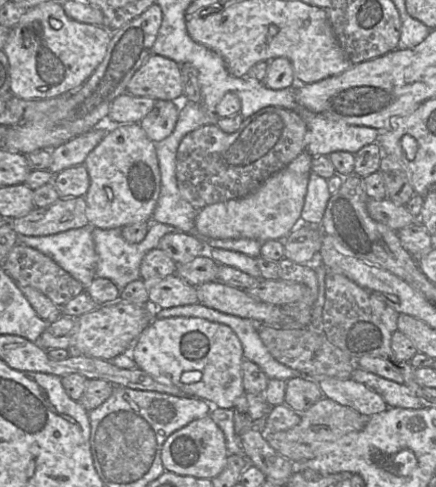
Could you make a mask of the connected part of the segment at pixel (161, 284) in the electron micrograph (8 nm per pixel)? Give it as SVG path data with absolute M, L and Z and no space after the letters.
M177 274L158 281L144 280L148 290L148 302L158 308L172 308L199 303L196 287Z

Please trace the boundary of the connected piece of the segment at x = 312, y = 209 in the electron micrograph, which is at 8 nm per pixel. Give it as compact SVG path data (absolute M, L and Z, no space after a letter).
M312 172L301 213L301 223L320 227L331 196L328 181Z

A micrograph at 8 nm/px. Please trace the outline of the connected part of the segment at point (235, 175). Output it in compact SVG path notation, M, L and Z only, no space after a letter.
M274 106L244 119L240 128L231 134L223 132L216 124L202 126L184 136L178 147L176 176L179 192L197 210L243 198L307 149L307 132L307 125L298 113Z

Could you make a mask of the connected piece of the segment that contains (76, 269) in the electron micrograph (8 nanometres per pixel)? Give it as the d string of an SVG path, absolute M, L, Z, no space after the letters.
M92 227L70 229L47 236L18 234L18 244L37 249L53 259L61 268L87 288L96 278L98 255Z

